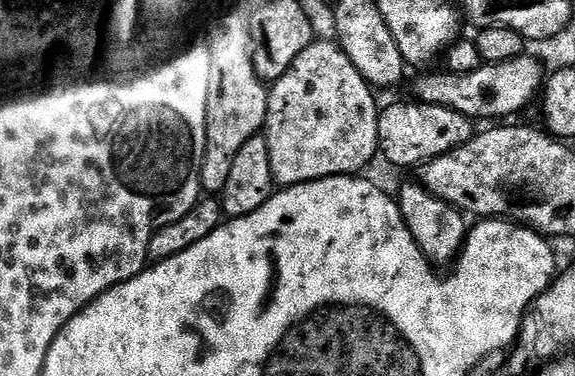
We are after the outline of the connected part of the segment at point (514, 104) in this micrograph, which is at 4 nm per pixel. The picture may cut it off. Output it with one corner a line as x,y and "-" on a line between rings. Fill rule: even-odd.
530,54
516,56
513,60
503,63
482,64
478,69
465,74
454,74
443,70
443,72
425,72
429,70
417,70
413,76
413,94
422,104
443,105
447,108
455,109
472,120
483,118
505,118
515,112
521,111
537,93
540,93
545,82
542,64

